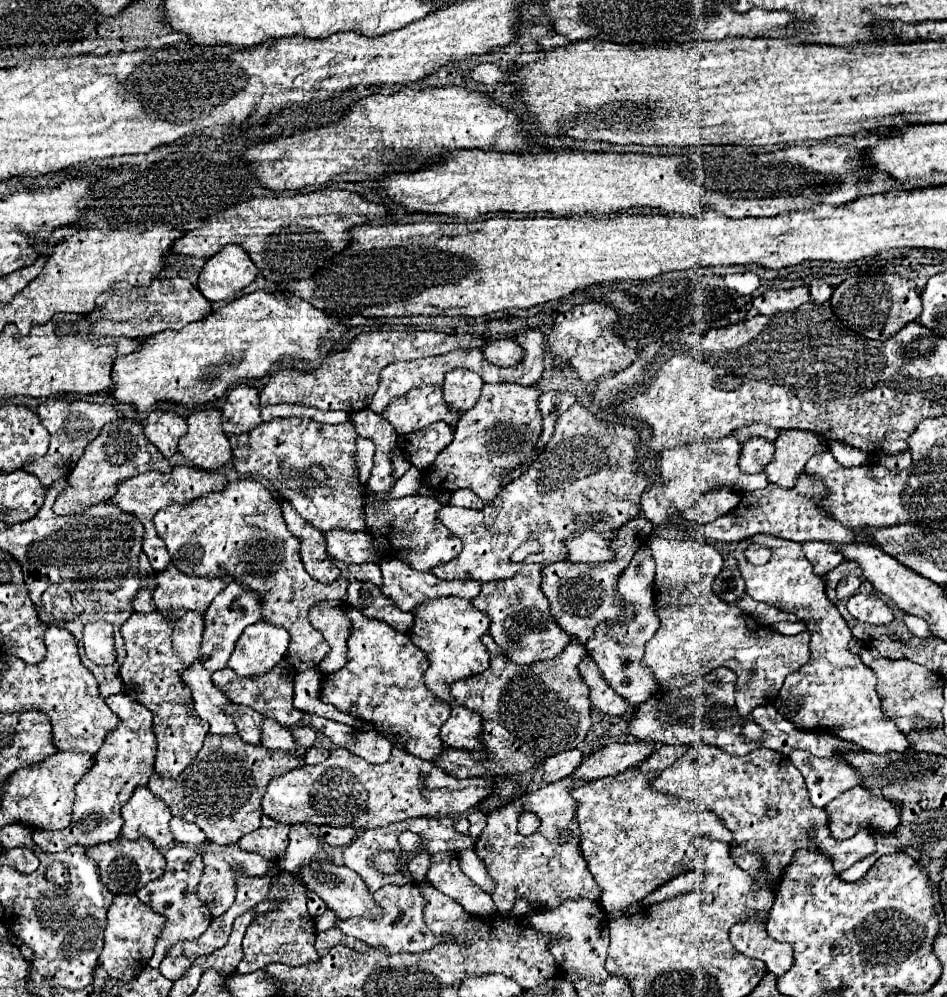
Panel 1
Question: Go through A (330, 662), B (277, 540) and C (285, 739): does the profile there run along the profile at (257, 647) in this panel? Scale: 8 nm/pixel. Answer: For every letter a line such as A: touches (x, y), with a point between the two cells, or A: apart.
A: apart
B: touches (281, 627)
C: apart

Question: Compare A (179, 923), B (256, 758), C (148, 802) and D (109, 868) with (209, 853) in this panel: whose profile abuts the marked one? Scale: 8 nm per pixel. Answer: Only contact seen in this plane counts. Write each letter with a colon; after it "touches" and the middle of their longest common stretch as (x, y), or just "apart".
A: touches (199, 882)
B: touches (220, 844)
C: apart
D: apart

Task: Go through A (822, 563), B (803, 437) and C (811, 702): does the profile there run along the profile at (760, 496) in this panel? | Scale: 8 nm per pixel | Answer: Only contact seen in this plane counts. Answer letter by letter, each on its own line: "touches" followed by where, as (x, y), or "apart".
A: touches (819, 540)
B: touches (784, 487)
C: touches (775, 537)

